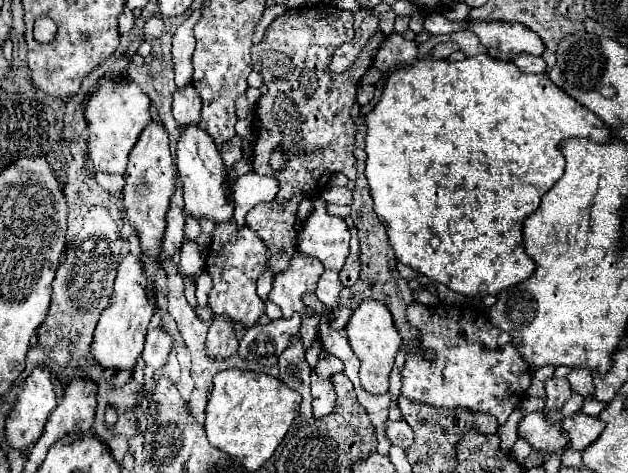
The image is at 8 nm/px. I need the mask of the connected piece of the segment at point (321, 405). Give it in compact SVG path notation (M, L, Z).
M315 368L311 370L311 396L313 396L313 416L321 418L331 414L335 406L335 390L329 378L317 376Z

